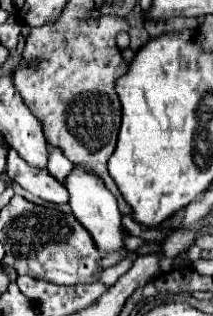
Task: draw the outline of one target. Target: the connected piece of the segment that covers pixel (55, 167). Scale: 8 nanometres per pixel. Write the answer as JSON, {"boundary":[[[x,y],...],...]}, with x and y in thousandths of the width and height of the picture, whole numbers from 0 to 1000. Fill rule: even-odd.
{"boundary":[[[225,453],[235,472],[235,509],[225,509],[225,541],[244,547],[244,560],[263,560],[272,573],[300,573],[300,560],[329,547],[338,516],[300,497],[300,484],[282,472],[254,472],[254,459]]]}

